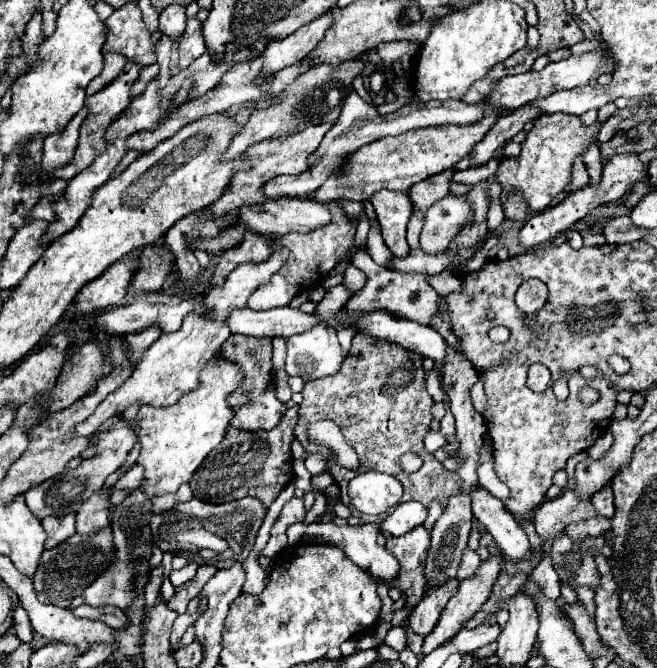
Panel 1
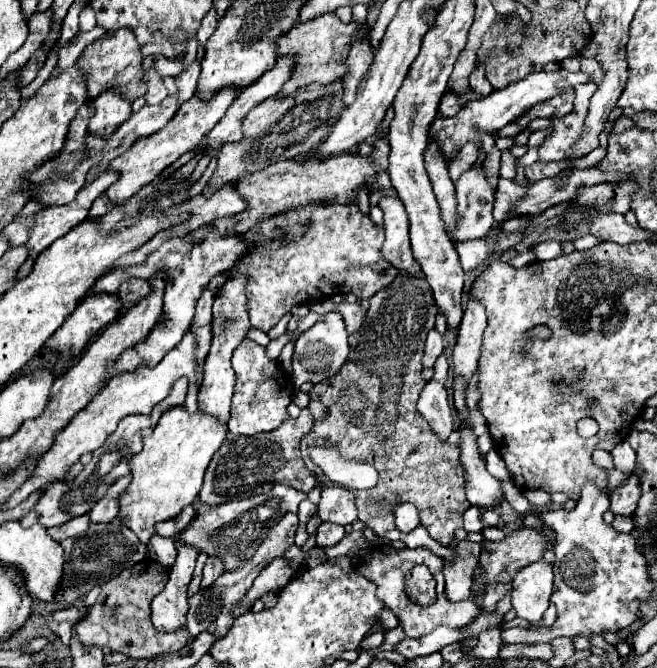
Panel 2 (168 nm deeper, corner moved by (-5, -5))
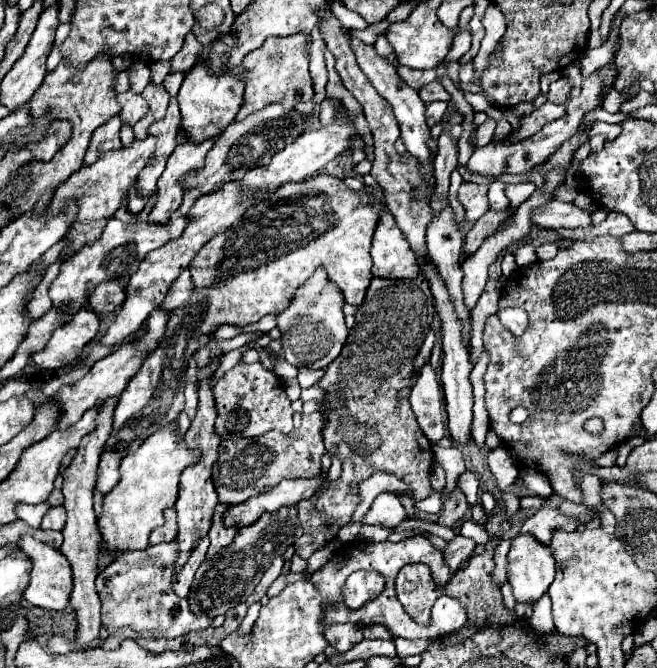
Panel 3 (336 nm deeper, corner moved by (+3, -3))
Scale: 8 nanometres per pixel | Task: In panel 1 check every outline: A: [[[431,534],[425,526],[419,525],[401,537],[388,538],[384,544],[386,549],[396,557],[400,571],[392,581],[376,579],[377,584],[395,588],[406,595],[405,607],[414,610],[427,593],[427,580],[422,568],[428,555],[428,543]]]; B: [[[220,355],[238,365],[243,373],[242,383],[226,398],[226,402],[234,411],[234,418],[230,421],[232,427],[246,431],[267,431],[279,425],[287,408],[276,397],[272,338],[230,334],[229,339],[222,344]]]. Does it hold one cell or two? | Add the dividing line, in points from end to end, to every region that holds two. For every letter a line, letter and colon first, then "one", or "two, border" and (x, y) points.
A: one
B: one

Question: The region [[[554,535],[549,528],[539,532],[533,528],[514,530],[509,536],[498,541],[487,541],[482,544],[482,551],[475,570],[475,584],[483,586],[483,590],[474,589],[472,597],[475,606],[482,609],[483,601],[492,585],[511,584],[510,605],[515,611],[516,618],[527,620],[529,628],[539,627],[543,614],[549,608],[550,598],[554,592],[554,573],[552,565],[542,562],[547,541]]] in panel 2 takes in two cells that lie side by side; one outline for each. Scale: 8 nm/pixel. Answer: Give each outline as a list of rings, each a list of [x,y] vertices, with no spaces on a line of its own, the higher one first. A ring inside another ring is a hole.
[[[523,528],[514,530],[509,536],[498,541],[487,541],[482,544],[482,551],[479,556],[479,562],[475,570],[475,584],[483,586],[483,590],[474,589],[472,597],[475,606],[482,609],[483,601],[488,593],[488,589],[492,585],[510,584],[515,573],[519,572],[520,568],[528,566],[533,562],[542,561],[544,551],[546,551],[547,541],[554,535],[554,532],[549,528],[539,532],[533,528]]]
[[[542,561],[528,564],[515,573],[510,584],[510,605],[516,618],[527,620],[531,629],[539,627],[554,592],[552,565]]]

